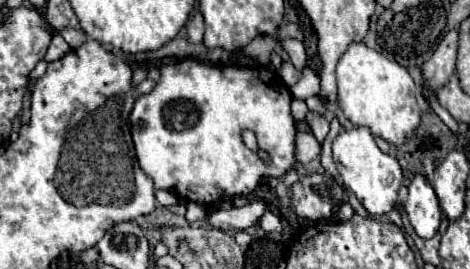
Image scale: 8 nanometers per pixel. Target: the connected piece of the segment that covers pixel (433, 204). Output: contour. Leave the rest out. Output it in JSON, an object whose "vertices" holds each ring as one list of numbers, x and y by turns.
{"vertices":[[417,174,409,184,405,212,409,216,411,226,421,238,431,238,439,230,441,224,439,200,431,182,423,174]]}

